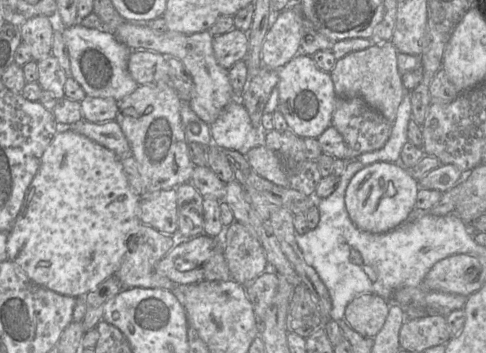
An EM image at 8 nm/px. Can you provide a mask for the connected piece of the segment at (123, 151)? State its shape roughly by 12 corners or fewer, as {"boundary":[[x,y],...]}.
{"boundary":[[81,120],[71,129],[111,150],[119,158],[132,156],[115,120]]}

